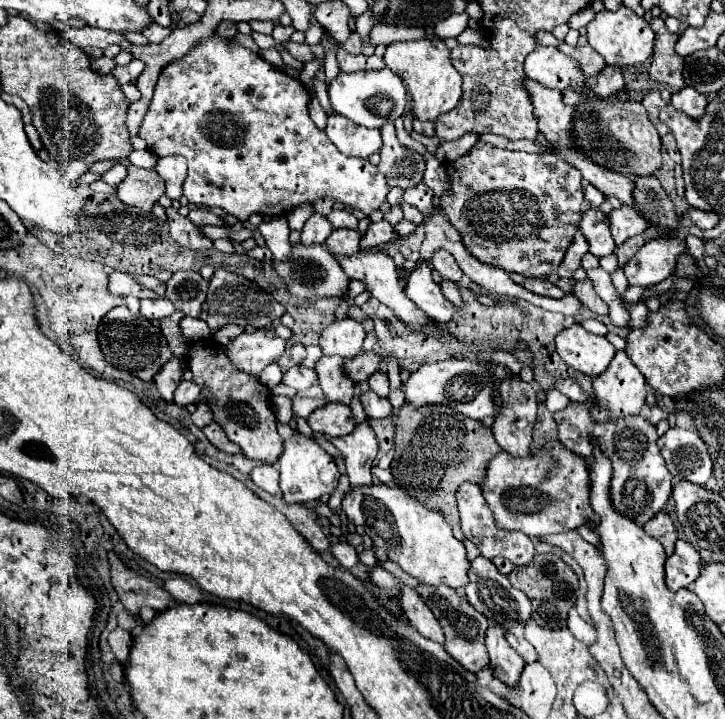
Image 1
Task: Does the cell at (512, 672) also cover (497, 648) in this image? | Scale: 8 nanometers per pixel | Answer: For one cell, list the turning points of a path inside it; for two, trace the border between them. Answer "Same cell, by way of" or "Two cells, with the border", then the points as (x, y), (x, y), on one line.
Same cell, by way of (501, 661)

